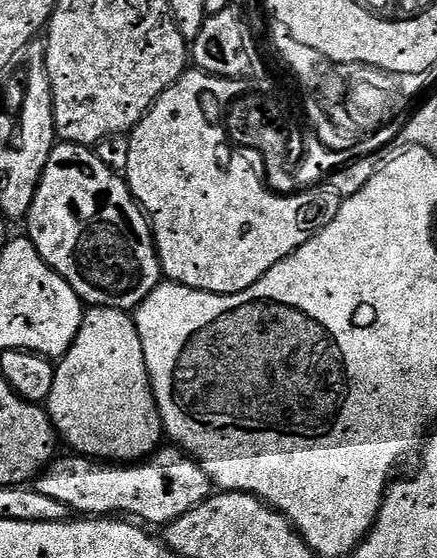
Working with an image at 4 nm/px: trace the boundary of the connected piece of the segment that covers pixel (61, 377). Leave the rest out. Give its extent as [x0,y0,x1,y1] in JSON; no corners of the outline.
[45,307,164,462]

